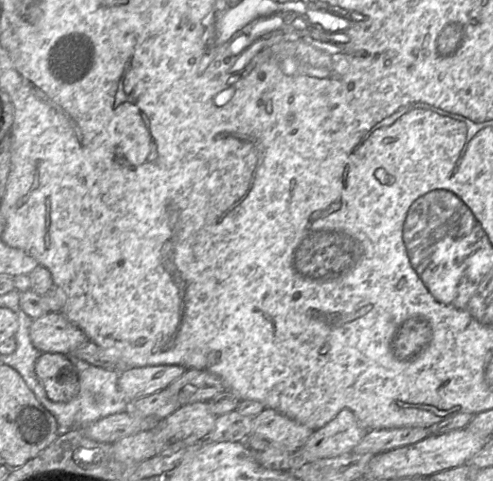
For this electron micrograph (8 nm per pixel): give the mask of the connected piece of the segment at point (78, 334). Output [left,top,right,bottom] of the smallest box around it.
[30,311,89,356]

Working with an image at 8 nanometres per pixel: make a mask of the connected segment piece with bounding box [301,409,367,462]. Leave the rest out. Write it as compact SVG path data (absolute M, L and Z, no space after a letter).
M342 409L325 426L312 431L301 447L301 460L312 462L352 452L366 431L349 409Z

